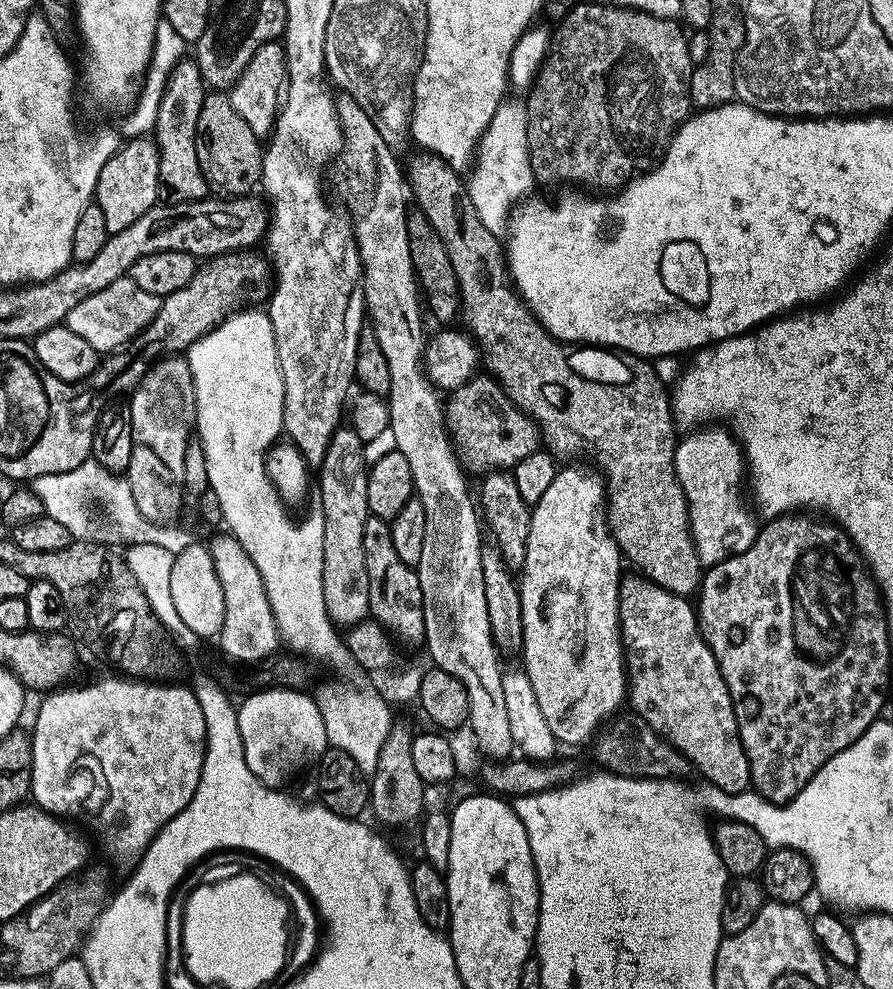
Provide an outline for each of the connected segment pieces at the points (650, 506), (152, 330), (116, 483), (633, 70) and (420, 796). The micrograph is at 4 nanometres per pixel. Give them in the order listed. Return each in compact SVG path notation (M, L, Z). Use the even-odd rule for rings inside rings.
M419 155L408 166L406 164L406 180L415 203L416 200L420 203L417 204L419 211L428 216L449 251L460 287L463 327L475 341L483 367L499 380L509 398L540 427L543 443L553 456L564 462L575 461L572 460L575 456L589 456L596 460L595 467L606 481L608 527L612 529L621 553L627 559L629 556L644 571L641 573L659 588L685 598L695 597L702 587L702 565L692 541L686 494L676 480L678 425L666 384L660 380L655 367L638 356L627 357L628 384L620 384L624 376L612 370L614 364L608 360L607 351L596 346L576 346L570 351L569 345L549 334L516 291L506 269L501 241L480 224L475 214L469 215L469 220L464 217L466 188L461 175L436 156Z
M247 250L215 257L197 269L189 286L165 297L150 327L137 335L126 348L107 355L84 382L84 392L88 392L88 416L92 416L92 404L96 404L96 417L100 419L112 398L134 394L154 362L187 353L197 341L227 319L239 301L244 301L254 290L262 291L264 284L271 279L272 267L262 254L261 257L256 253Z
M86 461L78 470L64 475L46 475L33 481L32 491L41 500L45 513L68 529L75 541L93 541L99 537L98 526L92 522L91 508L95 503L106 506L111 512L110 520L115 540L120 546L160 546L160 548L177 556L198 543L198 536L184 528L174 528L175 525L156 525L141 514L134 499L134 492L125 475L115 475L109 472L99 461Z
M608 2L603 4L580 4L573 7L563 20L559 21L560 28L550 40L548 56L536 76L536 82L527 93L526 107L528 109L528 153L530 166L536 176L537 185L543 184L581 184L584 188L601 188L601 193L608 194L611 188L623 190L636 179L637 176L649 171L657 163L658 157L672 143L676 129L689 119L693 111L692 102L692 74L694 59L688 49L689 33L676 20L663 20L650 13L639 12L633 8L613 7Z
M395 725L382 750L375 775L370 780L370 812L376 815L388 828L404 828L419 821L425 815L424 792L426 786L418 778L418 769L414 767L413 742L415 733L406 726Z

